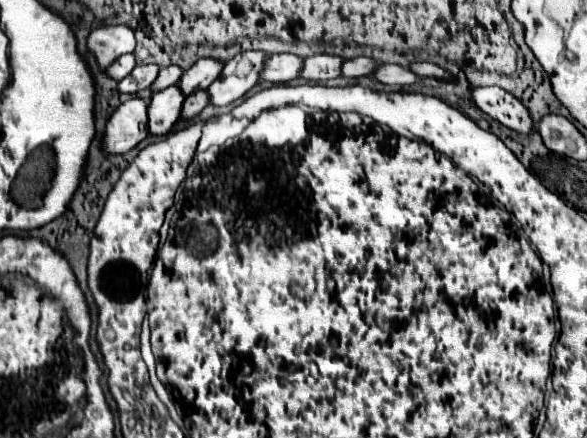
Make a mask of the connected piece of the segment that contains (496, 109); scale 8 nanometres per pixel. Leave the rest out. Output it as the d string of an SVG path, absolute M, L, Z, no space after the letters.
M477 87L473 91L473 101L483 113L491 115L517 133L529 135L535 131L529 109L515 95L501 87Z

